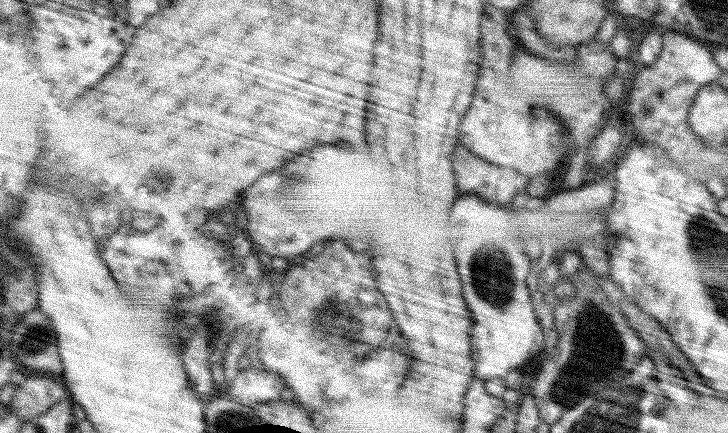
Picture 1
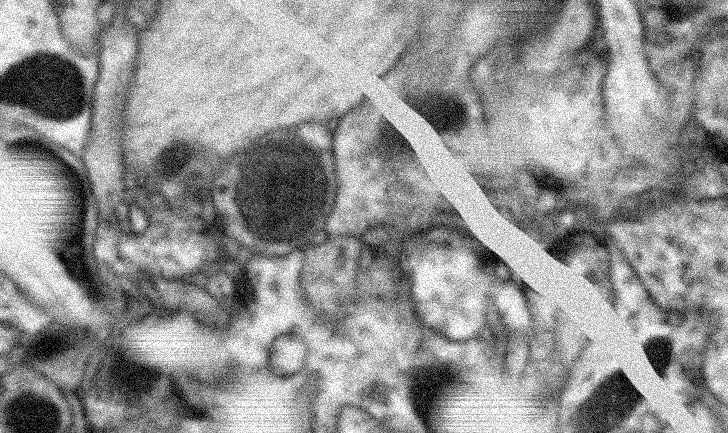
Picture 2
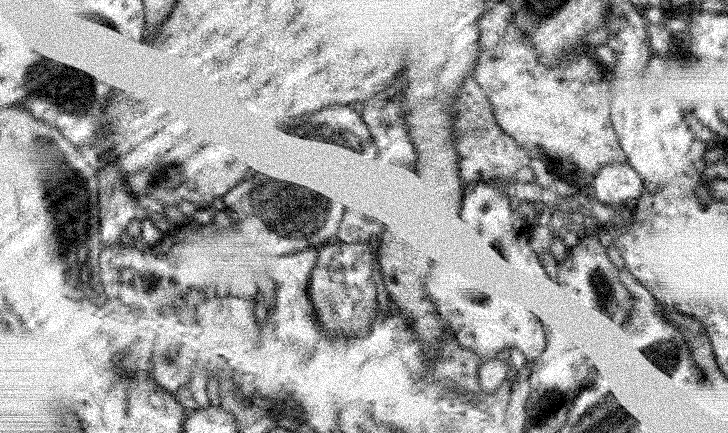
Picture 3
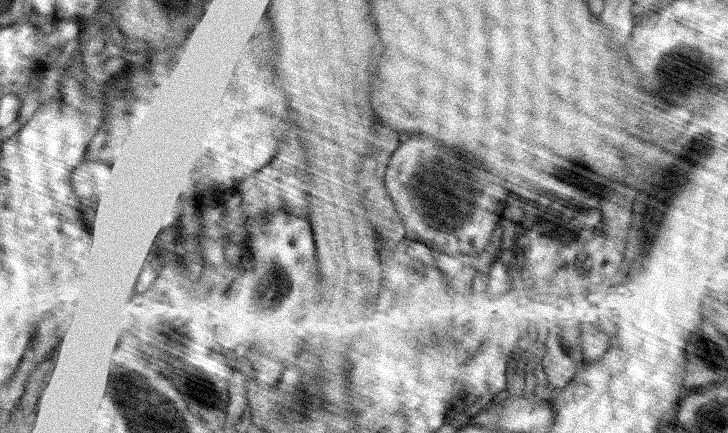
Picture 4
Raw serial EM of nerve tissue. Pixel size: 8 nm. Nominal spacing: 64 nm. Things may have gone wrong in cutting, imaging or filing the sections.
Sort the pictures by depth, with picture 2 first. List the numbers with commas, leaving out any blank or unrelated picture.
2, 3, 4, 1

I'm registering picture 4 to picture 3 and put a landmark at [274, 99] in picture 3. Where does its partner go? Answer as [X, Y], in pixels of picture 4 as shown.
[488, 126]

